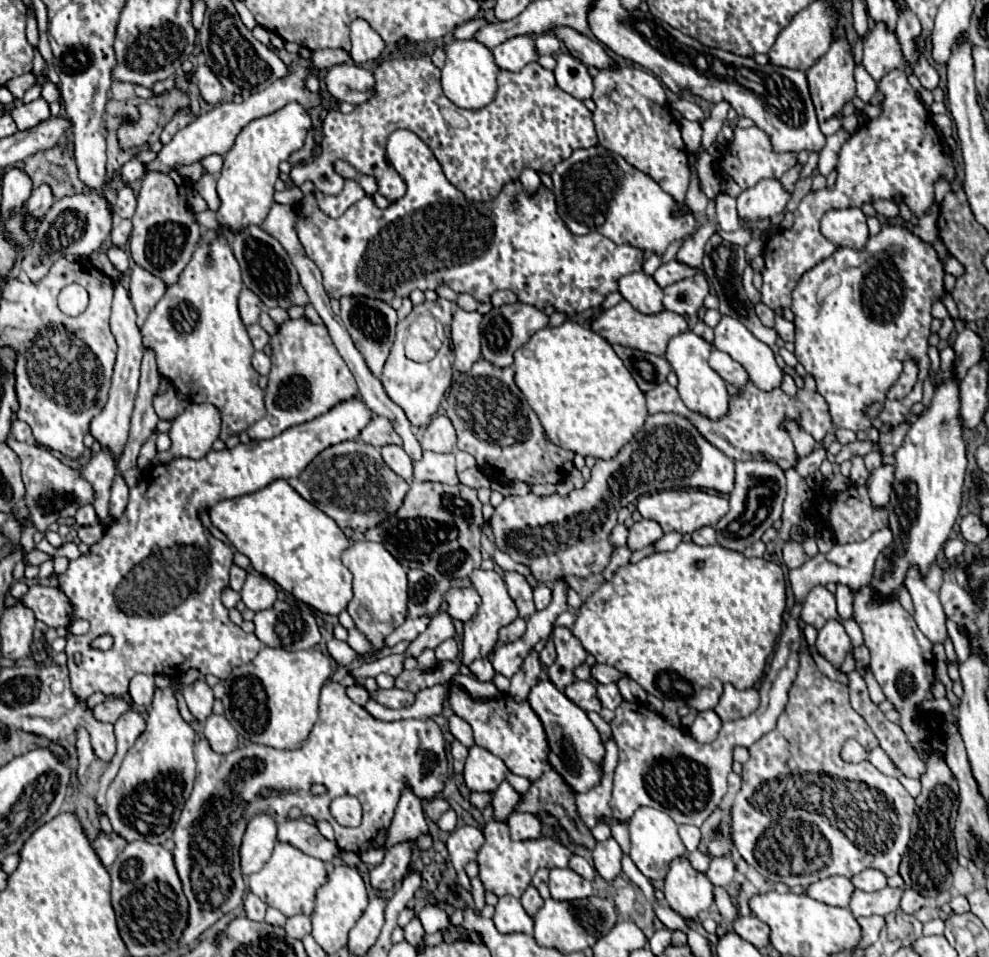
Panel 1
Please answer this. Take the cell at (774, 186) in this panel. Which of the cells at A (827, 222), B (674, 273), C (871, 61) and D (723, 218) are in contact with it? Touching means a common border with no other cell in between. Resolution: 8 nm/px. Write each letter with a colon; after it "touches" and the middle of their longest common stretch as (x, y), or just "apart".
A: apart
B: apart
C: apart
D: touches (737, 212)

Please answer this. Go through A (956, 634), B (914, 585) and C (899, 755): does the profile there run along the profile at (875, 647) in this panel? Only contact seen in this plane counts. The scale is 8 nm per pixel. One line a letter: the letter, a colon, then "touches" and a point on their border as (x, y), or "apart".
A: apart
B: touches (921, 630)
C: touches (910, 742)

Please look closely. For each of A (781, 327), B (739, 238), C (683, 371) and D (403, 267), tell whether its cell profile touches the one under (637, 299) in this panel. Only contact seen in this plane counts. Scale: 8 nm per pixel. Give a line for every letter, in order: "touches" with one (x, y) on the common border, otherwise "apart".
A: apart
B: apart
C: apart
D: touches (626, 274)

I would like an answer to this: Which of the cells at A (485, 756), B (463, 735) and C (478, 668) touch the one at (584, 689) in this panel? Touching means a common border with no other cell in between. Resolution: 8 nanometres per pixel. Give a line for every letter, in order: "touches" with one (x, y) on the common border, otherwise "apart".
A: apart
B: apart
C: apart

